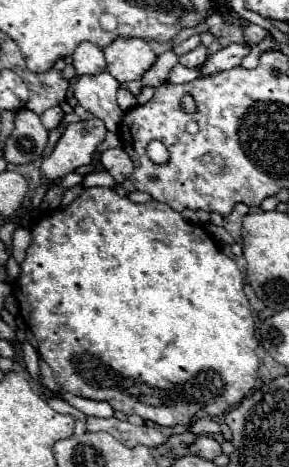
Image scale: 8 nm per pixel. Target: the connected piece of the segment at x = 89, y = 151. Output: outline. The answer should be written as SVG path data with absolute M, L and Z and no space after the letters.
M99 118L69 124L55 150L43 159L42 176L48 181L57 181L69 172L90 164L97 144L105 140L105 134L107 128Z

